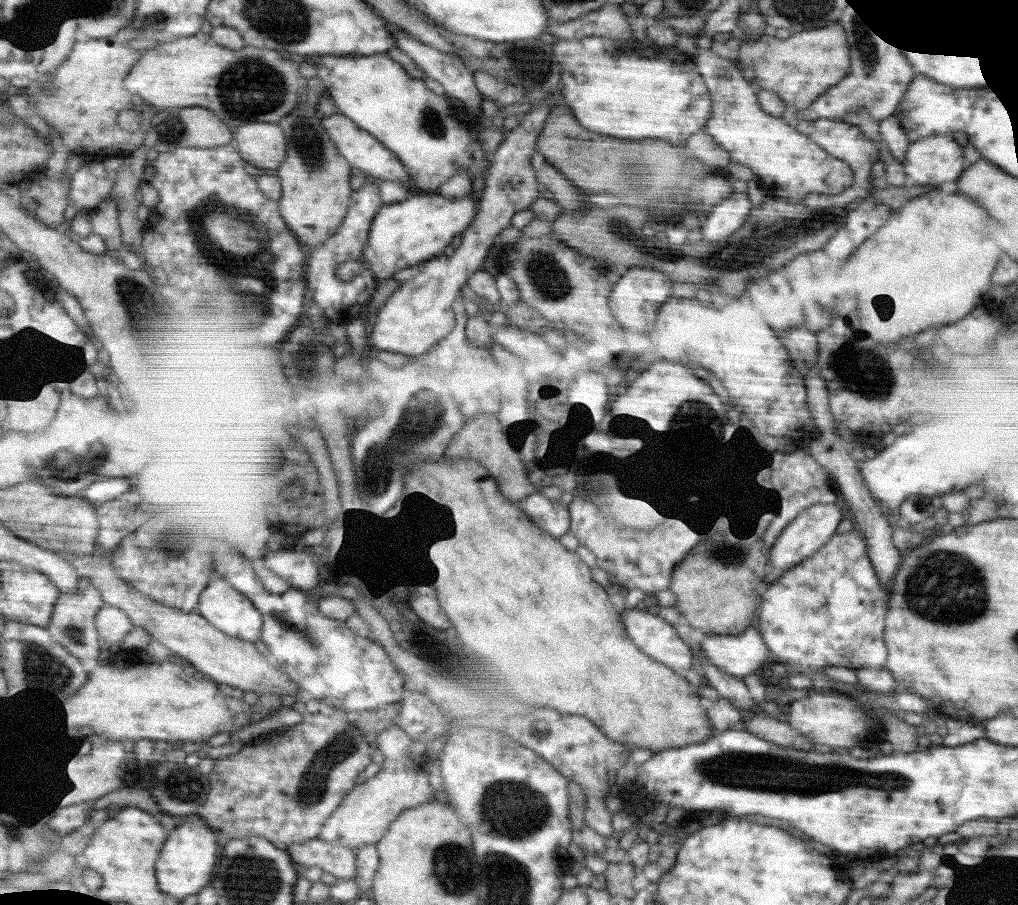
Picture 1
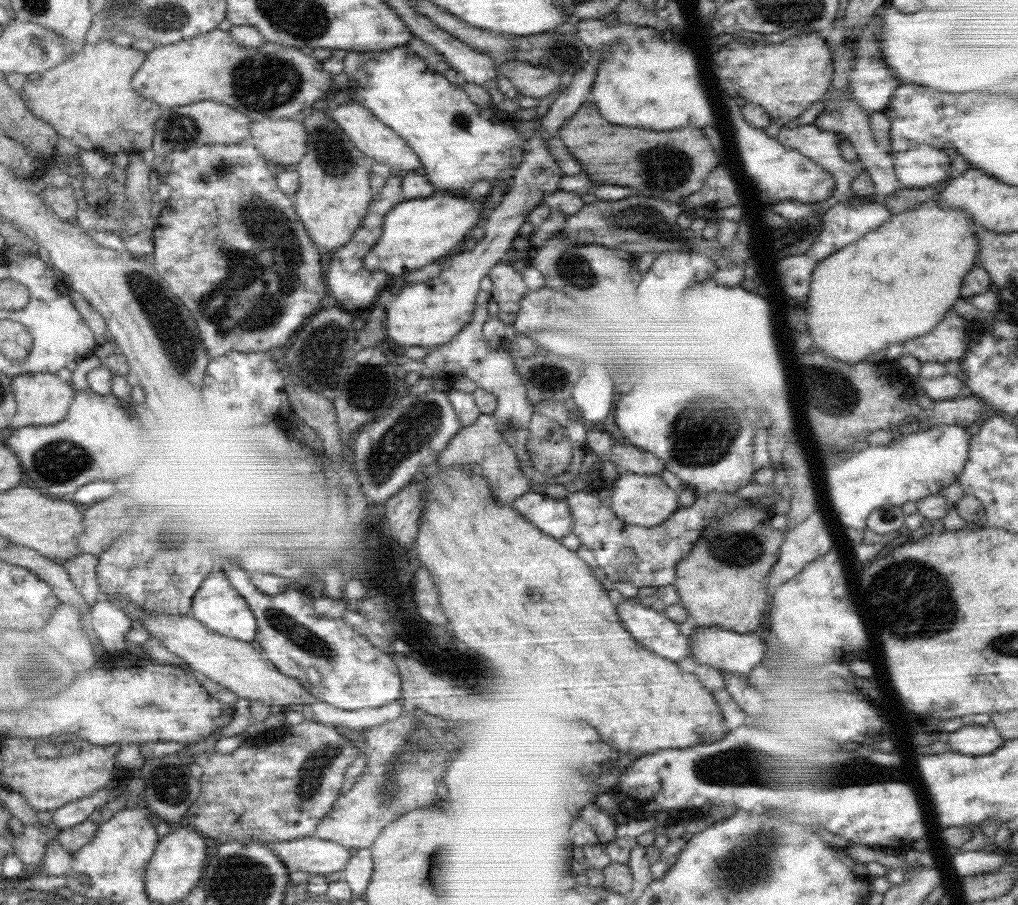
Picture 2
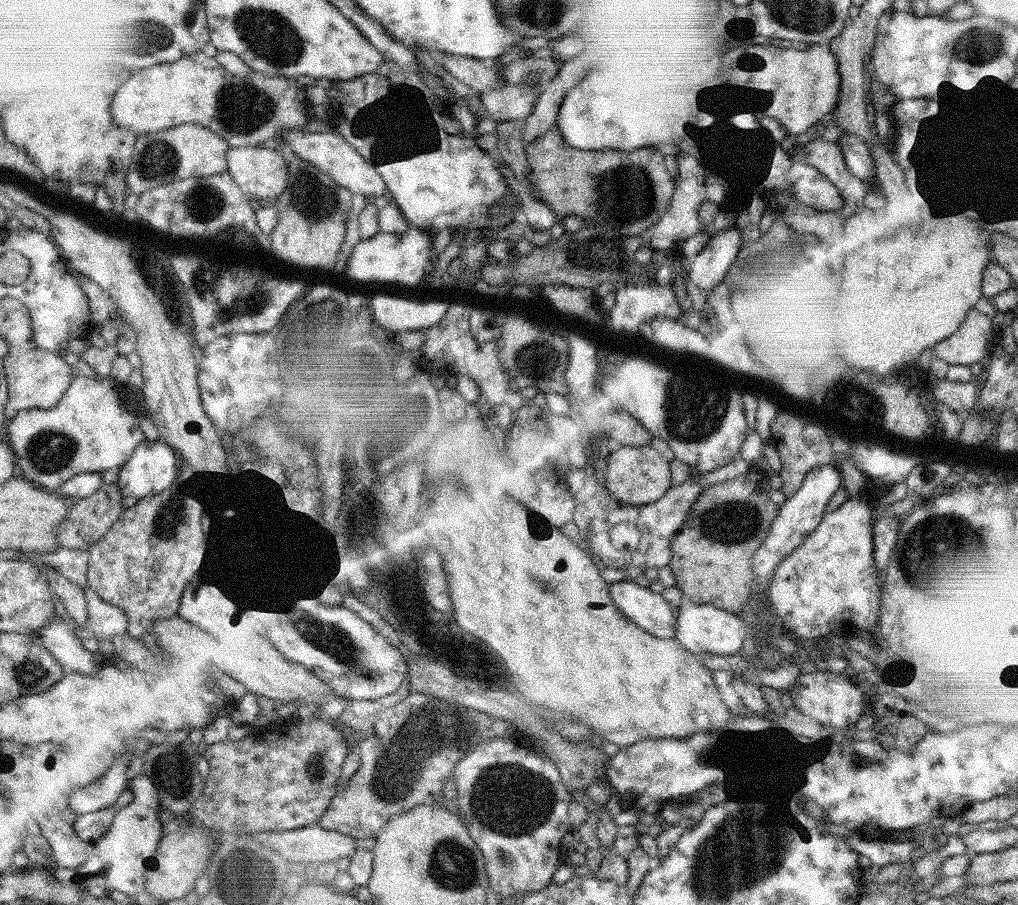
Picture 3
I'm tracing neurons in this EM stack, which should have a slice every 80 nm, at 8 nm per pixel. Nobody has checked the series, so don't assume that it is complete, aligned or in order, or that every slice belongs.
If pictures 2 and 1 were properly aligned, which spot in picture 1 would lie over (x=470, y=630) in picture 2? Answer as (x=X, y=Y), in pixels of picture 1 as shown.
(x=472, y=630)

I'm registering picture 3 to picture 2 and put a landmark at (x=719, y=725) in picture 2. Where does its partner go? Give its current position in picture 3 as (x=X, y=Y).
(x=715, y=709)

